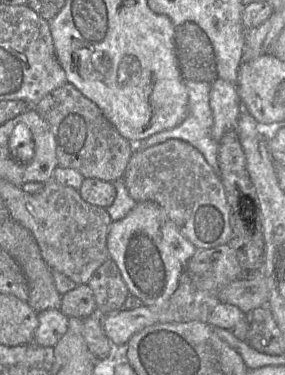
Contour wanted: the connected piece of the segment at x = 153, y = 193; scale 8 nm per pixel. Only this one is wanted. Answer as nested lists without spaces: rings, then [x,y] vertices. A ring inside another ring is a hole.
[[[169,139],[143,150],[134,150],[123,176],[129,195],[137,203],[153,201],[159,204],[178,227],[180,233],[197,249],[211,249],[228,244],[233,237],[230,226],[230,206],[220,176],[214,172],[202,153],[191,144]]]

